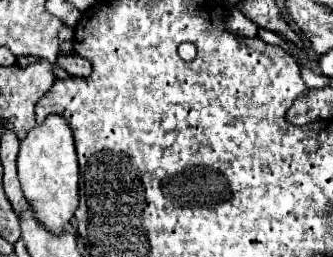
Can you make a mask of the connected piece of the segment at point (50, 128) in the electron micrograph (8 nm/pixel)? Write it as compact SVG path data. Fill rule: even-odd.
M60 114L46 116L46 120L42 124L38 124L36 128L32 128L26 134L26 138L20 142L18 178L20 178L26 200L36 210L34 214L38 216L38 220L42 220L42 224L46 224L46 228L50 228L52 232L62 232L66 222L74 216L74 212L78 208L78 180L80 180L80 174L78 174L78 160L76 160L72 130L70 130L68 122Z

